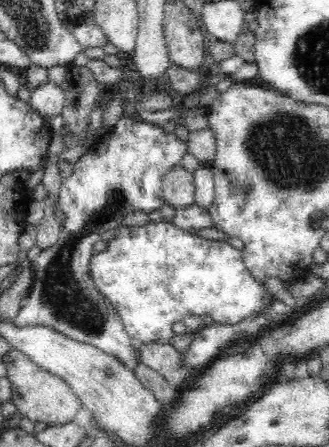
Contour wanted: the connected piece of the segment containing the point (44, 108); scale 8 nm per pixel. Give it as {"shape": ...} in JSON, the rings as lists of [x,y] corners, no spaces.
{"shape":[[[49,81],[37,86],[31,92],[29,103],[48,122],[63,111],[66,89],[63,86],[58,86],[55,82]]]}

